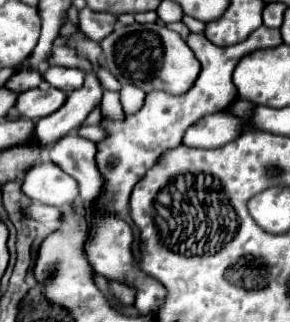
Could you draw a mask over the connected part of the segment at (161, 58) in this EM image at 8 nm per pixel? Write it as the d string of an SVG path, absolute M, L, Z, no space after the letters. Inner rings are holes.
M117 23L115 31L101 41L103 65L117 77L121 85L137 85L145 93L163 89L167 93L179 95L191 89L195 77L199 75L199 61L191 53L189 45L171 29L157 23Z

